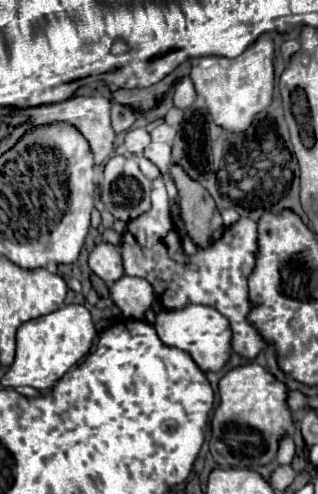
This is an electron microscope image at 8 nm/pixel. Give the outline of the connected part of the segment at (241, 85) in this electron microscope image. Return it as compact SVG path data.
M263 33L235 59L219 55L195 57L191 61L189 77L195 85L197 95L205 99L213 121L233 133L239 133L241 129L249 127L249 121L253 121L253 117L261 113L261 109L269 107L273 95L273 39L269 37L269 33Z

